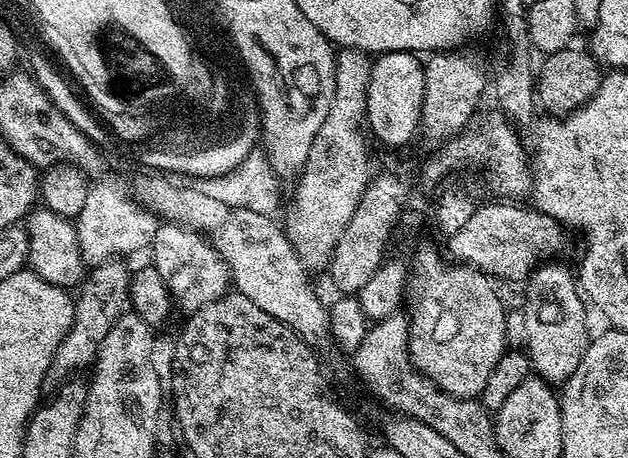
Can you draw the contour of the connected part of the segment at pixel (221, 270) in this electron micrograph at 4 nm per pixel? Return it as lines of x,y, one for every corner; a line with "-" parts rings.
166,222
158,225
151,243
152,250
152,265
156,266
157,271
165,277
169,296
178,311
186,310
189,316
196,315
203,307
215,300
219,300
230,289
231,275
229,267
226,266
223,259
219,256
219,252
211,245
205,235
196,234
194,230
189,229
187,226
176,226
173,222

